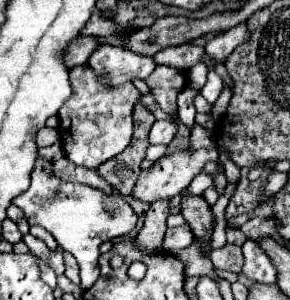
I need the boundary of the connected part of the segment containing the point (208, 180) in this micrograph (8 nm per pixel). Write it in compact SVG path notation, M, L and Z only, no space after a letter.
M200 173L192 183L190 183L190 187L188 187L188 191L190 193L194 193L194 195L202 195L208 187L212 187L214 185L214 175L210 175L210 173Z

